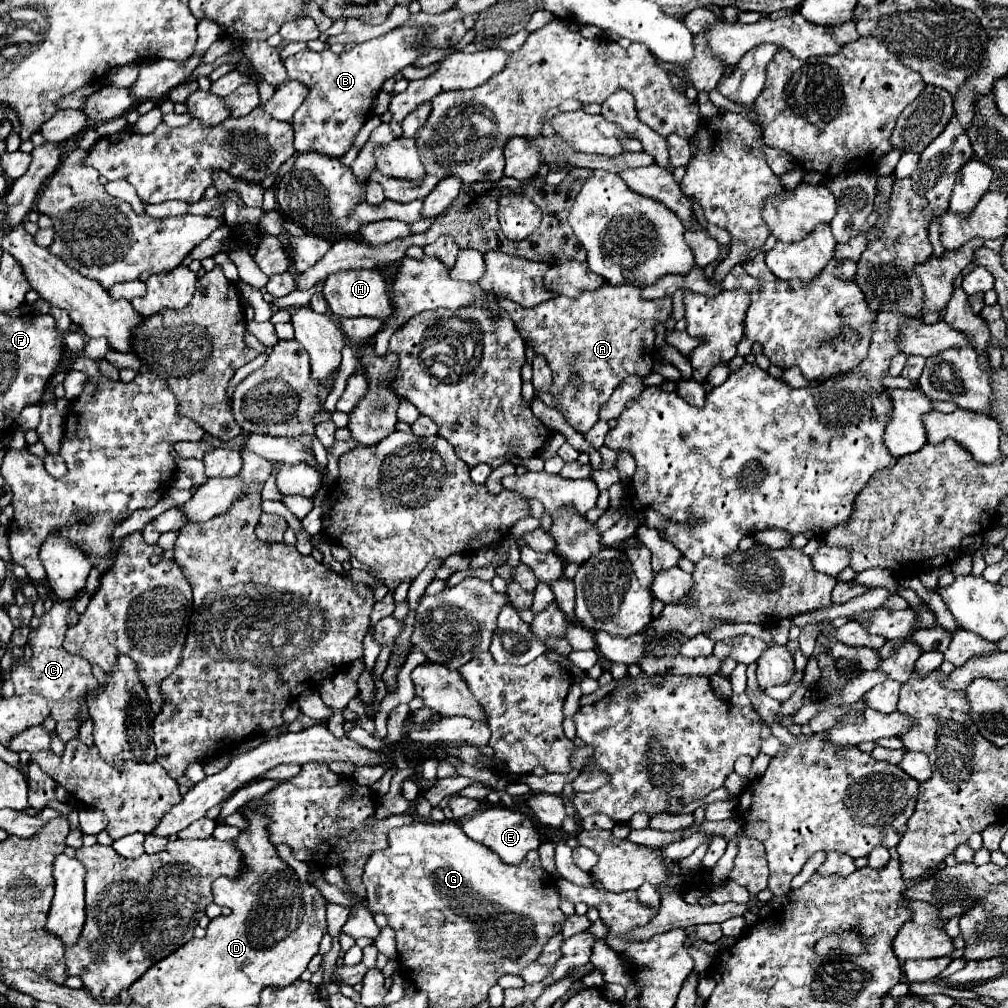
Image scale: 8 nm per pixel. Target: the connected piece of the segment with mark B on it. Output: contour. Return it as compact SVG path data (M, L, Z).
M408 21L388 35L354 45L340 55L332 53L330 49L320 53L306 49L284 59L282 63L288 71L288 77L304 83L310 89L292 121L296 133L296 151L316 151L330 157L342 157L352 147L356 133L372 115L372 103L382 89L382 83L416 61L422 45L428 41L426 35L430 31L432 27Z

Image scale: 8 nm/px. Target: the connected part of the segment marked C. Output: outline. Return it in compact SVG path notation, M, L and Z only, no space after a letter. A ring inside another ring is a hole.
M58 601L52 605L50 611L46 611L40 619L40 627L30 633L30 643L32 643L32 657L24 665L14 665L10 671L10 679L14 683L16 695L24 693L36 693L48 699L48 705L52 709L52 717L56 719L56 735L66 743L74 737L78 737L80 721L84 717L90 719L88 705L84 701L84 693L88 689L96 689L98 681L92 675L92 665L86 659L80 659L76 655L70 655L64 647L64 633L68 629L66 615L68 615L70 603L68 601Z

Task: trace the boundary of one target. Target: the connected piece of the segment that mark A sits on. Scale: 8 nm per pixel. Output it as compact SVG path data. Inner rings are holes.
M602 285L594 291L584 291L576 299L568 299L564 295L558 295L552 301L540 303L538 307L524 309L508 299L494 299L500 309L510 313L518 333L528 341L536 353L544 355L548 359L548 365L554 373L550 395L554 395L556 409L564 415L564 419L578 431L586 433L594 427L598 421L600 407L610 399L614 389L620 385L620 381L628 375L640 375L646 377L652 371L652 341L656 339L656 323L666 323L672 313L672 297L646 301L640 297L642 289L636 289L634 285ZM568 373L576 373L584 385L580 389L564 389L568 385Z

